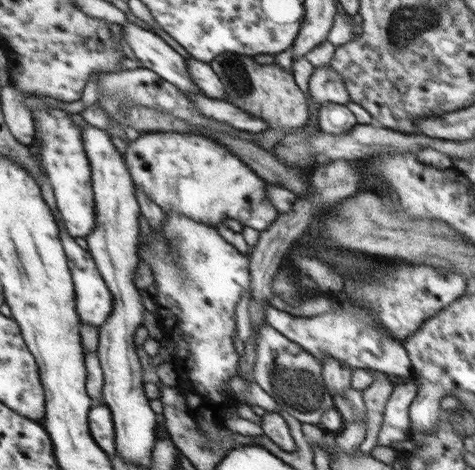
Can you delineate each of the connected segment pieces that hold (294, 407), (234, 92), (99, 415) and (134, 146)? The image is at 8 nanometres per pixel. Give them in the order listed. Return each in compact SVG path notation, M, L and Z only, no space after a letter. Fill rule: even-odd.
M267 322L258 329L256 343L254 381L301 423L320 425L323 412L335 406L333 395L325 386L321 361Z
M224 52L214 57L210 67L226 90L226 102L250 112L252 116L262 118L268 123L268 128L294 129L305 126L309 121L308 104L304 92L296 85L294 75L282 69L278 64L260 65L254 58Z
M106 404L94 405L88 415L89 429L94 442L106 453L116 452L115 428L112 413Z
M144 131L140 138L127 141L123 161L131 174L133 186L148 196L164 212L180 212L196 222L216 227L226 218L238 220L254 230L266 230L280 213L268 199L268 183L260 178L245 162L230 154L224 146L198 134Z

